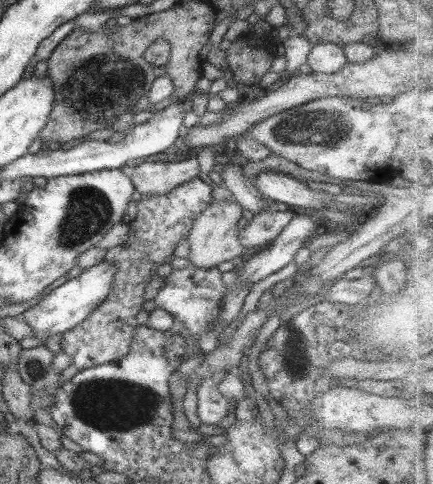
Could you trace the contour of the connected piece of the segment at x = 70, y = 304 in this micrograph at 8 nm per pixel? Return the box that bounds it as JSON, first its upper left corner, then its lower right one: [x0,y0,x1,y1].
[19,261,115,341]

